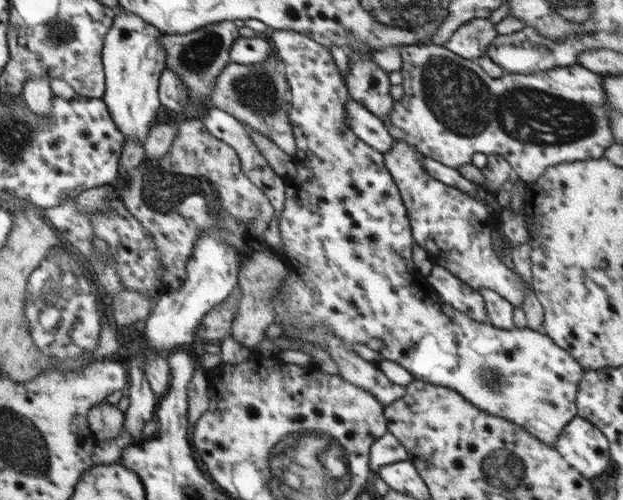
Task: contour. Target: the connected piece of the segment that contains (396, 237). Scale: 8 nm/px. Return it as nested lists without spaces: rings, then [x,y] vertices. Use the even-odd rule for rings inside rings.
[[[293,29],[274,30],[269,40],[283,64],[284,73],[290,85],[288,95],[291,102],[290,124],[297,147],[297,152],[294,154],[297,174],[285,180],[287,183],[285,192],[291,195],[292,198],[285,197],[285,207],[280,212],[281,218],[279,218],[279,236],[281,236],[281,244],[283,244],[283,253],[274,252],[274,249],[277,248],[272,248],[272,252],[277,254],[287,266],[287,277],[283,279],[283,285],[279,287],[279,293],[271,301],[273,312],[275,312],[274,324],[281,327],[282,336],[290,339],[299,339],[302,336],[302,332],[300,332],[302,329],[311,329],[312,326],[324,325],[332,331],[332,334],[337,339],[341,339],[347,346],[353,344],[367,346],[377,352],[382,359],[397,362],[397,364],[406,368],[412,374],[413,380],[421,380],[422,382],[457,392],[457,395],[463,396],[467,402],[477,406],[479,410],[489,412],[489,414],[499,416],[499,418],[505,418],[505,420],[511,420],[511,423],[525,428],[529,434],[539,438],[543,444],[555,448],[555,442],[557,442],[563,426],[578,415],[576,395],[579,391],[581,380],[584,378],[583,372],[585,369],[575,358],[569,355],[569,352],[554,344],[553,340],[550,340],[549,336],[546,336],[541,330],[535,331],[529,328],[515,328],[509,331],[500,330],[490,323],[475,321],[467,313],[459,312],[450,304],[447,304],[439,294],[435,294],[435,290],[433,290],[426,277],[421,274],[413,262],[413,245],[415,242],[413,234],[411,234],[411,222],[409,216],[407,216],[407,210],[397,185],[389,170],[386,169],[384,155],[359,140],[347,125],[345,106],[347,106],[349,94],[330,49],[311,39],[305,33],[299,33]]]

